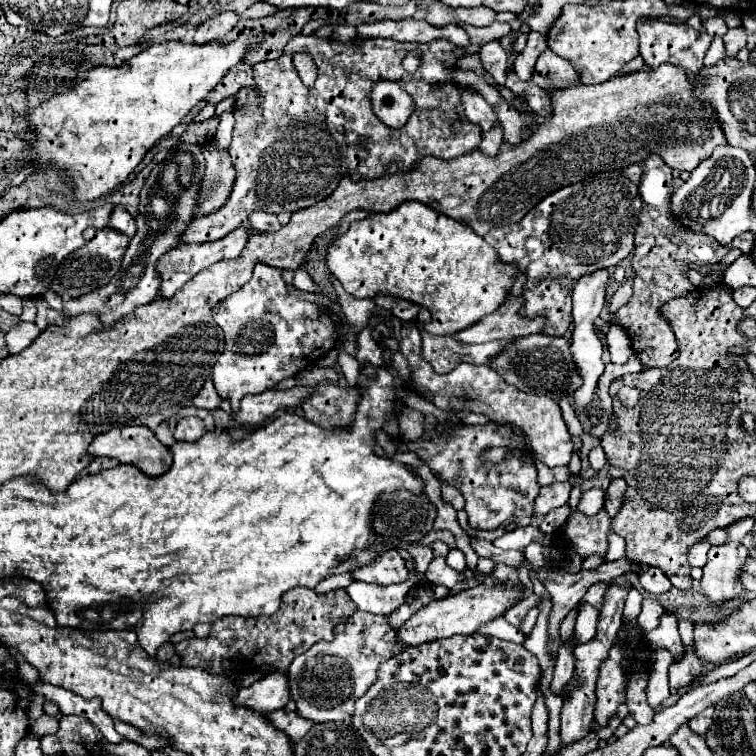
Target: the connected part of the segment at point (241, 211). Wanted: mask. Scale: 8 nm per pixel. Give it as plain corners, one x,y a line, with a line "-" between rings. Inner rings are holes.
295,36
287,42
285,46
285,52
277,58
277,60
267,60
267,62
261,62
261,64
255,64
253,70
255,70
255,88
241,88
237,92
237,100
235,100
235,106
233,106
233,114
235,114
235,128
233,128
233,142
231,142
231,148
229,148
229,156
233,160
233,166
237,170
237,178
235,178
235,184
233,184
233,190
229,194
229,198
225,200
225,204
211,212
211,214
205,214
205,216
199,216
197,222
193,222
193,226
189,226
189,234
185,234
185,242
187,244
203,244
203,242
215,242
223,236
227,236
229,232
233,232
235,228
239,228
245,218
253,212
253,210
269,210
273,214
279,214
279,212
297,212
301,208
307,208
307,206
313,206
315,202
321,202
323,198
327,198
335,188
337,188
337,182
343,178
345,170
349,170
349,174
353,174
353,180
361,180
361,178
377,178
385,172
391,172
391,170
397,170
397,166
401,162
409,164
407,170
411,168
411,164
415,164
419,158
423,156
437,156
437,158
443,158
443,160
451,160
451,158
457,158
469,150
475,150
479,148
481,144
481,128
479,126
473,126
467,118
465,118
465,110
461,106
461,90
453,84
453,82
447,82
445,78
449,78
449,68
455,64
457,56
453,56
453,50
455,50
455,44
451,44
449,40
433,40
433,42
427,42
427,44
415,44
415,42
395,42
395,40
389,40
389,38
355,38
355,40
349,40
349,42
339,42
339,40
333,40
333,38
327,38
327,40
319,40
315,36
-
293,52
307,52
315,64
317,64
317,70
319,70
319,76
315,80
315,86
313,88
307,88
303,86
295,66
293,66
-
407,54
417,54
421,64
419,64
419,70
415,74
409,74
401,62
-
379,80
393,80
397,82
405,92
411,94
413,102
415,102
415,110
411,114
411,118
407,120
407,128
401,128
401,130
393,130
385,124
379,122
379,118
373,114
373,108
371,108
371,90
373,90
373,84
379,82

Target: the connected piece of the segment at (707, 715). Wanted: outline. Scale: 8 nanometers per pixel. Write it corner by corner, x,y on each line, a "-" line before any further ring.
709,706
709,710
705,710
705,712
701,712
701,714
697,714
695,718
691,718
691,722
689,722
689,728
695,732
695,734
699,734
699,736
705,736
707,732
709,732
709,728
711,728
711,722
713,722
713,708

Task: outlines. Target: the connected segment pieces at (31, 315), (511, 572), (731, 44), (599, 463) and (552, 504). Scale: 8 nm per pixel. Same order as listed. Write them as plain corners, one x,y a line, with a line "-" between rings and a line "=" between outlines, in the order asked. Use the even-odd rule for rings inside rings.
27,299
23,303
23,311
19,316
20,320
23,322
35,322
37,315
37,308
32,299
=
497,564
495,566
495,570
493,570
493,578
497,580
497,582
513,582
513,584
517,584
517,572
515,572
515,568
513,566
505,566
505,564
=
743,26
739,28
731,28
725,36
723,36
723,42
725,42
725,54
727,57
736,57
737,52
741,48
745,48
745,42
747,42
747,32
=
597,446
597,448
593,448
593,450
589,452
589,464
591,464
591,468
593,468
595,472
599,472
599,470
607,464
607,456
605,456
605,452
603,452
601,446
=
563,482
563,484
551,484
551,486
543,486
537,500
535,500
535,508
533,508
533,516
545,516
547,512
561,508
567,504
569,494
571,494
573,484
571,482

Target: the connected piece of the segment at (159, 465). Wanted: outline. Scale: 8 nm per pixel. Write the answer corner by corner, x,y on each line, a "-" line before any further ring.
125,426
97,434
89,444
91,456
117,458
121,464
135,464
149,476
169,470
171,454
147,426

